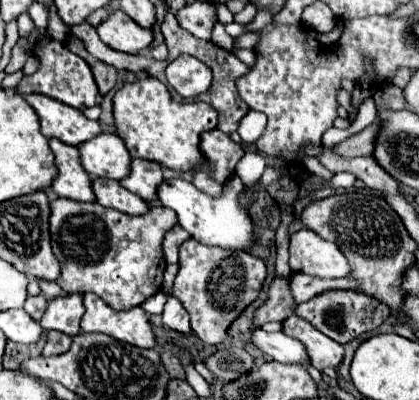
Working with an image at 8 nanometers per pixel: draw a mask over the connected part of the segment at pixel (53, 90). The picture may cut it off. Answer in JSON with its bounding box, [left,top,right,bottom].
[16,41,98,111]

